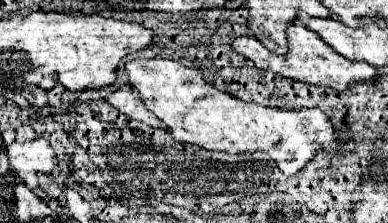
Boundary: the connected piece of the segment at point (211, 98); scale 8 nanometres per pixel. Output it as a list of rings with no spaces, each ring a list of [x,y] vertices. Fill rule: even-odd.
[[[150,58],[128,60],[124,64],[130,88],[142,96],[142,104],[160,118],[178,142],[198,144],[206,150],[222,150],[242,154],[252,150],[266,150],[286,176],[300,172],[318,148],[324,150],[354,150],[354,144],[336,148],[336,132],[322,110],[282,110],[266,108],[252,102],[242,102],[212,84],[204,82],[200,70],[186,68],[174,60]]]

